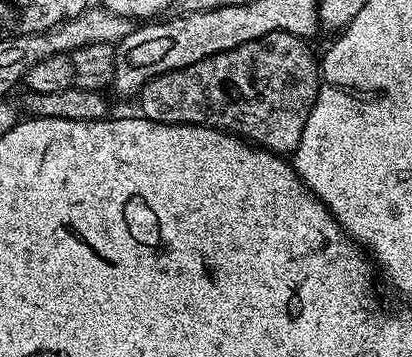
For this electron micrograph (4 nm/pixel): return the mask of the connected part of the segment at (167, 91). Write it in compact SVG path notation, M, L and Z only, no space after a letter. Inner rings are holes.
M276 31L255 41L247 41L247 45L203 57L203 61L195 61L195 65L163 73L141 87L140 114L156 123L194 123L217 127L221 131L231 131L276 155L288 156L299 145L299 137L303 137L303 125L307 125L307 117L315 105L317 91L323 86L318 56L313 56L309 46L306 40L291 33Z

